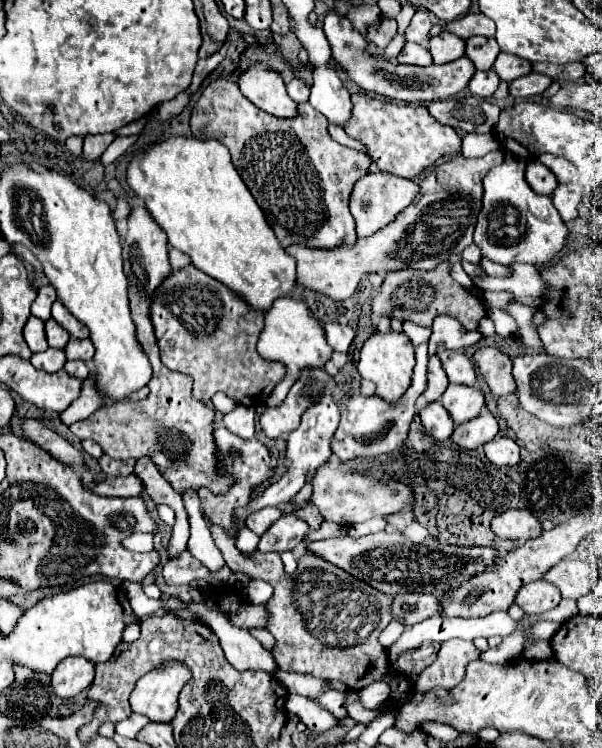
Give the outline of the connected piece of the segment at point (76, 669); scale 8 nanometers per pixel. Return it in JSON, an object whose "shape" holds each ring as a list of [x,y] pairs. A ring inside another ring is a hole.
{"shape":[[[83,656],[65,658],[57,664],[53,670],[51,684],[55,688],[55,694],[61,698],[73,698],[79,692],[83,692],[95,678],[95,664],[85,660]]]}

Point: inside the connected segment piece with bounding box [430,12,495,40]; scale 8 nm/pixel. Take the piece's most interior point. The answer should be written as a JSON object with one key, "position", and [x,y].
{"position":[473,24]}

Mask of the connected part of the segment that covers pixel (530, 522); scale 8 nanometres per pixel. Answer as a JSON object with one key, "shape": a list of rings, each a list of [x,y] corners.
{"shape":[[[507,510],[493,518],[491,530],[499,538],[511,540],[531,540],[541,536],[541,524],[531,510]]]}

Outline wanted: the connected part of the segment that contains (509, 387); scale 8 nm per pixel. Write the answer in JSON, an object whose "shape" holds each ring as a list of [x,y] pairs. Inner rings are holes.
{"shape":[[[481,348],[475,352],[475,364],[489,384],[495,398],[511,394],[515,390],[515,380],[511,376],[511,360],[499,348]]]}

